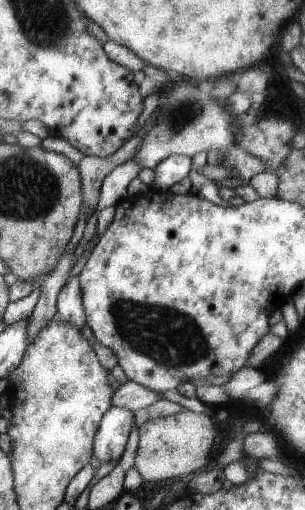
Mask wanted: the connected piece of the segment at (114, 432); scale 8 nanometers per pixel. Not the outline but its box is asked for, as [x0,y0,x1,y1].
[93,406,135,463]

